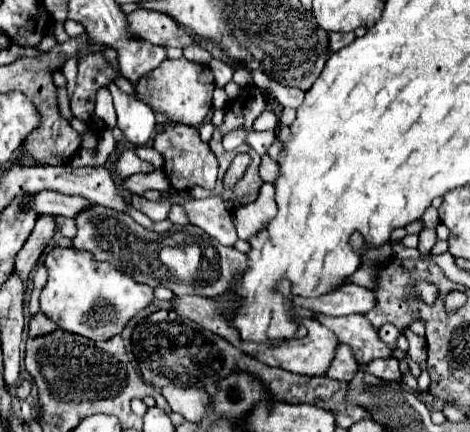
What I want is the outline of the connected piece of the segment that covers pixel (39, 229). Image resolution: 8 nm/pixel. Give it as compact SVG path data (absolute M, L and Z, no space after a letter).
M40 216L36 220L36 226L34 226L28 242L22 246L20 254L16 256L16 274L20 276L24 288L28 284L28 276L30 276L32 268L36 266L38 258L42 256L42 252L50 244L50 240L54 236L54 230L56 230L54 218L52 216Z

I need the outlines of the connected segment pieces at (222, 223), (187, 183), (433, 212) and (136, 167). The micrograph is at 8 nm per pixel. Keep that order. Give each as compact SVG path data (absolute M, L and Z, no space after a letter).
M188 192L180 194L182 198L188 198L188 202L180 202L186 208L188 220L202 228L206 234L216 238L222 246L234 246L238 236L232 222L232 214L226 210L220 196L210 196L204 200L190 198Z
M166 122L154 138L152 148L160 152L164 158L164 172L170 180L170 186L178 192L190 190L194 186L201 186L207 190L213 190L217 181L218 162L216 156L212 154L210 146L200 140L200 134L196 128L184 126L180 122Z
M430 206L422 216L420 216L420 222L424 224L424 228L436 228L440 218L438 218L438 210L434 206Z
M126 150L126 152L118 158L118 162L116 162L116 170L118 170L118 174L120 174L122 178L128 178L128 176L132 176L132 174L136 174L136 172L152 172L154 166L152 166L150 162L140 160L140 158L134 154L134 150Z

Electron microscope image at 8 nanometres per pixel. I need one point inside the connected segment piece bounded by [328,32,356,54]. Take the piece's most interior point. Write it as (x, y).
(337, 41)

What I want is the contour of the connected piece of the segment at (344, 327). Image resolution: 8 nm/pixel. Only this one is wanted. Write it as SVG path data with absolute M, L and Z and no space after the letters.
M318 314L316 320L328 326L328 330L332 330L336 338L340 338L340 344L350 346L352 356L356 358L362 370L374 358L392 356L392 348L378 338L376 328L372 328L372 324L362 314L352 314L352 316L320 316Z

